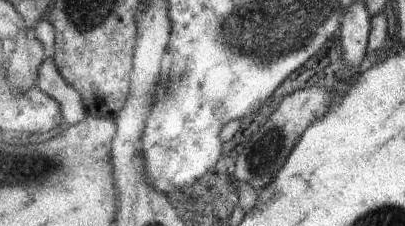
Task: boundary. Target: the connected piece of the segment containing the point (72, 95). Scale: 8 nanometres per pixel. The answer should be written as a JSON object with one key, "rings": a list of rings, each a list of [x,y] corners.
{"rings":[[[48,52],[45,62],[39,66],[38,88],[60,103],[64,125],[71,127],[81,124],[89,115],[85,104],[82,104],[79,92],[72,88],[59,73],[53,52]]]}

